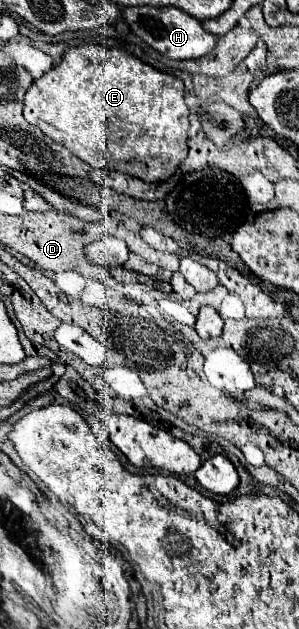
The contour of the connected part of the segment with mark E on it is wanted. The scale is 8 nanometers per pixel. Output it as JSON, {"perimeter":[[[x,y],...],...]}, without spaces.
{"perimeter":[[[97,44],[67,48],[61,62],[31,84],[25,94],[23,114],[29,124],[41,128],[53,140],[59,140],[59,144],[69,148],[89,166],[137,176],[147,184],[169,180],[187,156],[189,108],[184,102],[183,80],[145,64],[119,48],[107,50]]]}

